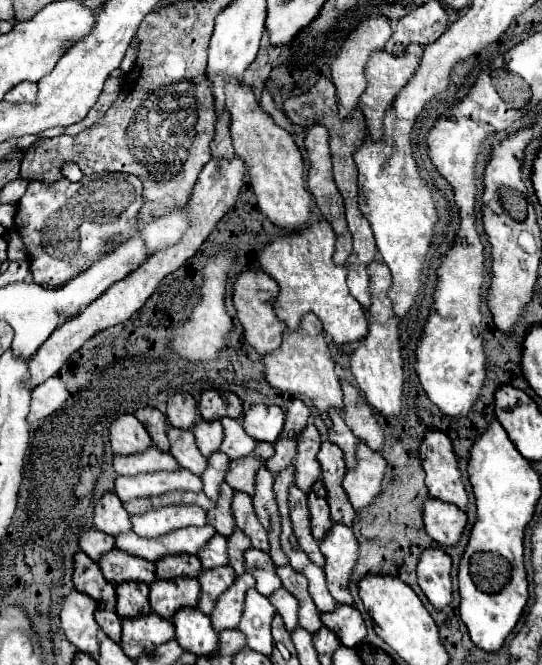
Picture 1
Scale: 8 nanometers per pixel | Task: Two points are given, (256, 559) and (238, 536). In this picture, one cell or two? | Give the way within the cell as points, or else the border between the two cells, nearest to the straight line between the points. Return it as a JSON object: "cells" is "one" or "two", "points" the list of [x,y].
{"cells":"two","points":[[246,573],[244,554],[251,547]]}

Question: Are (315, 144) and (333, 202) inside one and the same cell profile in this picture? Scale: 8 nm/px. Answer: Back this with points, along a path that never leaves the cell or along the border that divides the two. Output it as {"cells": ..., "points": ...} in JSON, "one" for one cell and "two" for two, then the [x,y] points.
{"cells":"one","points":[[322,173]]}

